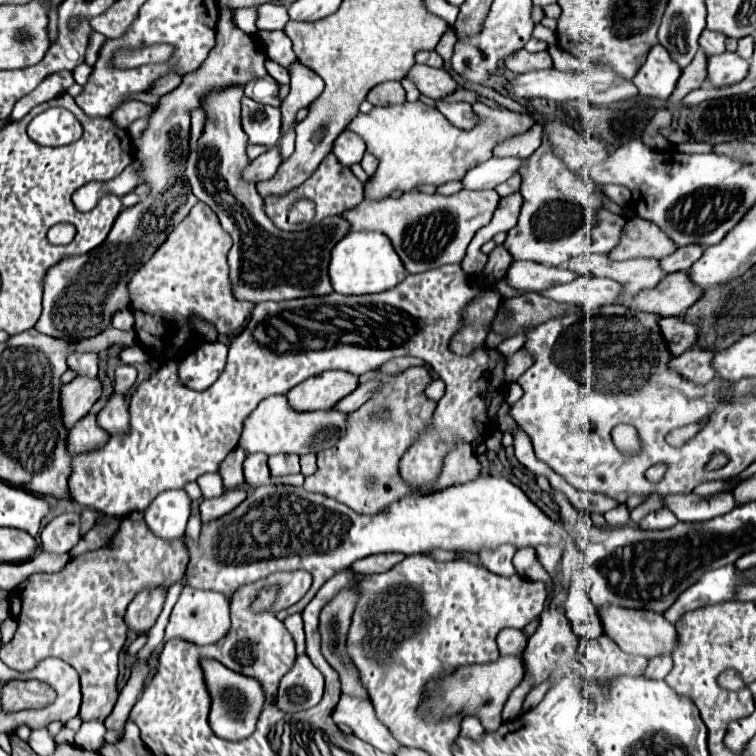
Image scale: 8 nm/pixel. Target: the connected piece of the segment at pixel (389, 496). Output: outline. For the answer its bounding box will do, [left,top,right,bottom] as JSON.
[304,367,436,515]

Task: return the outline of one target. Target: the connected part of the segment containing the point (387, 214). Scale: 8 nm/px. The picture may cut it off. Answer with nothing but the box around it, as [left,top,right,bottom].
[344,191,500,273]

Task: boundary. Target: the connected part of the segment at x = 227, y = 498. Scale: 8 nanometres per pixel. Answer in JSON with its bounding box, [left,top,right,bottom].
[200,489,246,523]

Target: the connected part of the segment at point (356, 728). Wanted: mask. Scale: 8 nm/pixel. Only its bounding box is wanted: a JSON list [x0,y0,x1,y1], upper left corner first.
[332,695,402,755]

